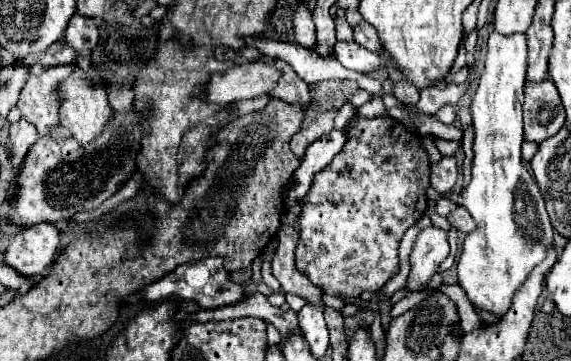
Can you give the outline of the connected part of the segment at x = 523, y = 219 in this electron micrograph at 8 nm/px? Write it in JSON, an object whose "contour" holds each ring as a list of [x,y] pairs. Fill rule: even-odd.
{"contour":[[[489,34],[485,68],[471,102],[475,128],[471,184],[457,196],[452,191],[439,194],[431,186],[427,189],[428,198],[434,201],[453,198],[457,204],[465,206],[477,222],[477,228],[467,234],[457,262],[459,286],[475,306],[489,310],[495,316],[507,312],[515,290],[525,282],[531,270],[545,260],[545,250],[553,244],[553,226],[541,190],[521,158],[523,86],[527,76],[525,38],[525,34]]]}

